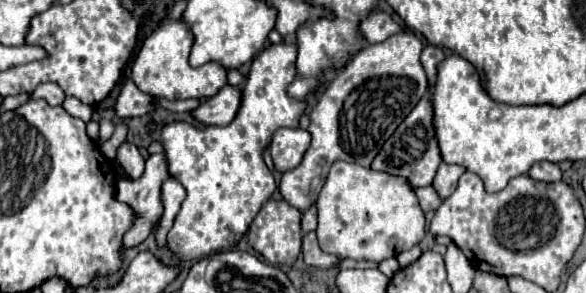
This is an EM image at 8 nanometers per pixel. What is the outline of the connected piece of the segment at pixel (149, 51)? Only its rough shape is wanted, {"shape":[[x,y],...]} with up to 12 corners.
{"shape":[[163,19],[133,61],[155,99],[207,99],[227,85],[221,63],[189,65],[193,33]]}

